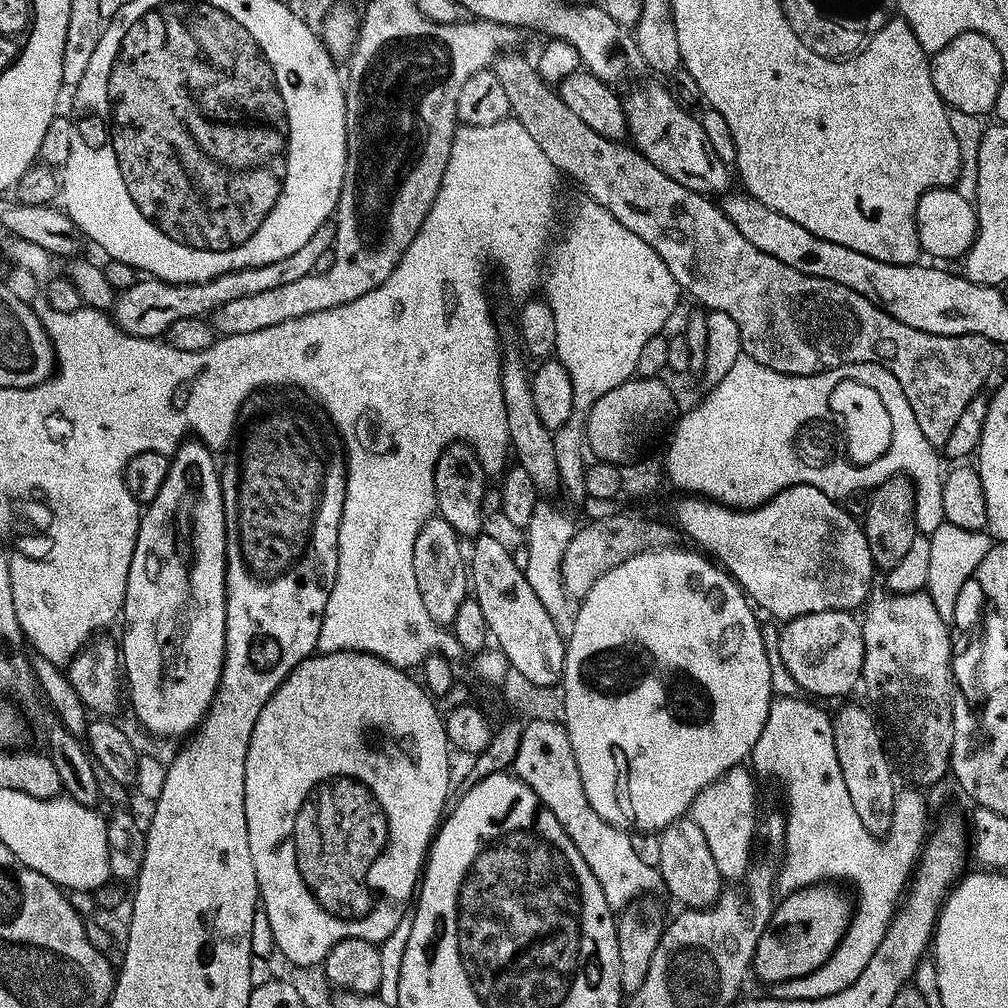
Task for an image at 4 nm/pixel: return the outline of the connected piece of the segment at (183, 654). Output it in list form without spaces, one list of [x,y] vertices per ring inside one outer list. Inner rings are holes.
[[[188,438],[171,453],[166,482],[162,490],[143,509],[138,526],[138,538],[134,546],[134,558],[130,558],[130,574],[126,578],[126,598],[124,599],[124,644],[119,645],[122,657],[122,680],[126,685],[126,700],[132,703],[132,712],[136,720],[152,736],[187,737],[200,727],[201,720],[208,713],[208,707],[216,697],[220,685],[220,675],[224,669],[224,647],[226,646],[226,522],[224,521],[224,499],[222,486],[216,468],[213,449],[207,448],[195,438]]]

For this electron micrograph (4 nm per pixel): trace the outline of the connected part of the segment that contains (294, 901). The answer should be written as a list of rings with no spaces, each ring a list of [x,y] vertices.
[[[320,652],[308,657],[307,660],[301,662],[294,671],[290,673],[285,680],[278,686],[276,693],[271,696],[262,706],[262,714],[258,714],[258,722],[254,722],[254,734],[250,734],[250,746],[246,754],[246,790],[244,791],[244,801],[246,802],[246,830],[250,838],[250,858],[254,862],[254,874],[256,881],[260,887],[259,903],[262,910],[266,914],[266,918],[270,922],[270,930],[272,931],[272,943],[277,953],[281,952],[286,959],[292,964],[297,964],[300,968],[308,968],[311,964],[316,966],[323,965],[326,954],[330,954],[330,950],[338,942],[342,942],[346,938],[362,938],[373,942],[381,942],[398,926],[404,912],[409,911],[410,905],[414,900],[414,891],[417,889],[418,881],[422,876],[422,869],[426,863],[426,857],[432,838],[436,834],[438,825],[441,823],[442,817],[446,812],[448,800],[448,752],[450,753],[450,745],[448,743],[448,735],[444,729],[444,716],[439,712],[432,703],[433,697],[419,683],[416,684],[411,680],[409,673],[402,668],[390,666],[384,660],[380,660],[377,656],[371,656],[365,652]]]

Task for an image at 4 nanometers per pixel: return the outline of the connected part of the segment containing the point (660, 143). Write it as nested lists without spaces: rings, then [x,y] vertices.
[[[660,88],[632,92],[628,100],[626,96],[626,111],[628,133],[635,151],[641,152],[649,162],[658,166],[662,174],[709,198],[719,197],[731,189],[728,187],[732,180],[734,184],[734,176],[730,168],[728,173],[727,166],[708,153],[708,136],[703,126],[674,97],[667,96]]]

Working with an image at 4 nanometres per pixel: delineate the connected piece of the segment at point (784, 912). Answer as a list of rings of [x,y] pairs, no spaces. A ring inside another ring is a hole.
[[[821,882],[800,888],[797,892],[789,892],[783,897],[784,901],[777,903],[769,919],[769,924],[762,930],[762,936],[754,950],[751,971],[756,972],[760,980],[765,980],[769,986],[780,984],[784,980],[793,980],[799,976],[810,974],[818,970],[828,961],[830,954],[838,946],[838,942],[848,932],[848,924],[852,920],[854,911],[853,901],[843,892],[843,887],[832,882]]]

